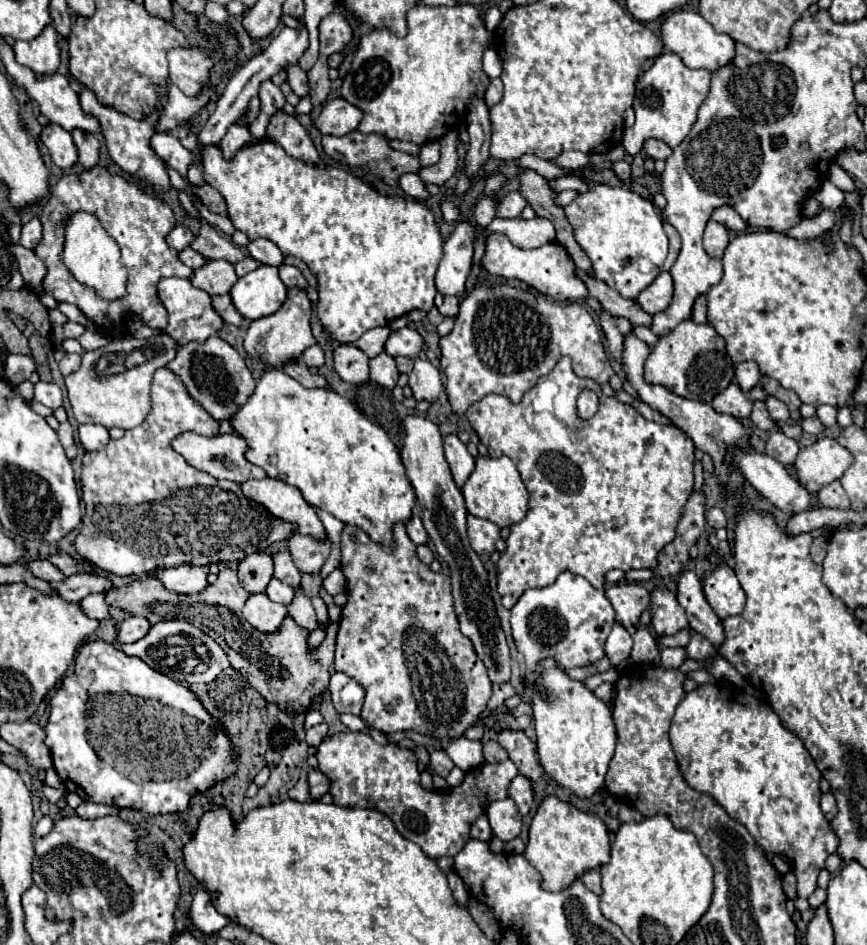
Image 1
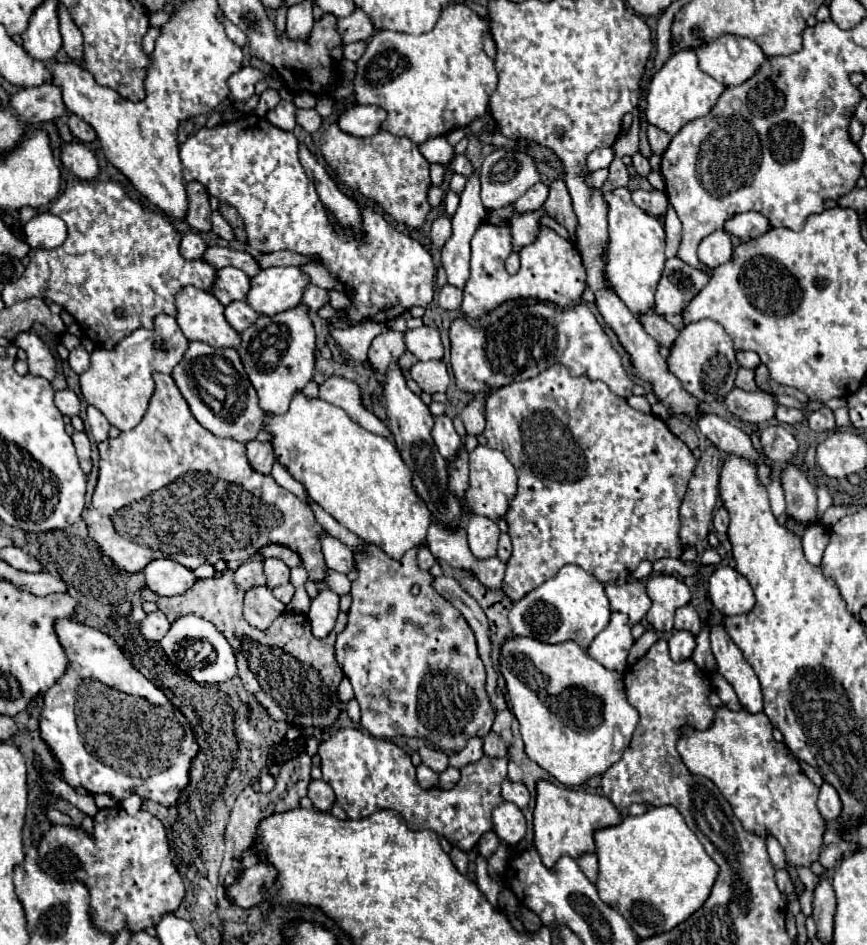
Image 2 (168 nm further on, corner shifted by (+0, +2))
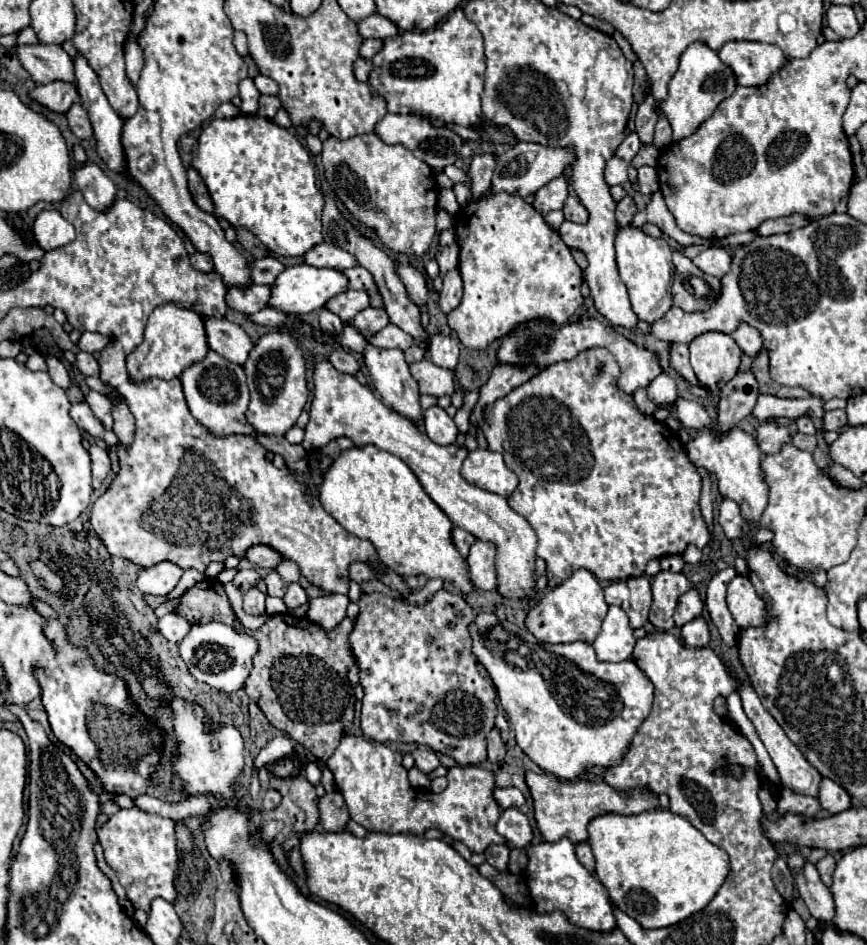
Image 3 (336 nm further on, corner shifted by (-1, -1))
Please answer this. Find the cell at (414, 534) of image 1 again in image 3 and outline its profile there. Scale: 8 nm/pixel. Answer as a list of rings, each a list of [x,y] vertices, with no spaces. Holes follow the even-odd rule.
[[[454,527],[454,529],[452,529],[452,543],[454,543],[454,547],[458,549],[458,553],[462,555],[462,559],[466,559],[472,541],[474,541],[474,539],[472,539],[472,533],[468,533],[468,531],[460,529],[460,527]]]

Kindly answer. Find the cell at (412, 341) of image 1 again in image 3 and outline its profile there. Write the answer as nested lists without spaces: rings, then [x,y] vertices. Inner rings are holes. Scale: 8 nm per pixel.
[[[430,335],[428,343],[424,347],[424,359],[432,361],[438,367],[446,367],[446,369],[454,369],[458,363],[458,343],[452,341],[446,335]]]

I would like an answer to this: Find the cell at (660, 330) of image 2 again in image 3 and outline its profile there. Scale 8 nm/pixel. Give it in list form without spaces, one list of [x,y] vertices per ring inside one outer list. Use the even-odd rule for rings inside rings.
[[[670,343],[668,347],[670,351],[670,365],[692,385],[698,385],[694,373],[692,373],[692,367],[688,363],[688,345],[686,343]]]

